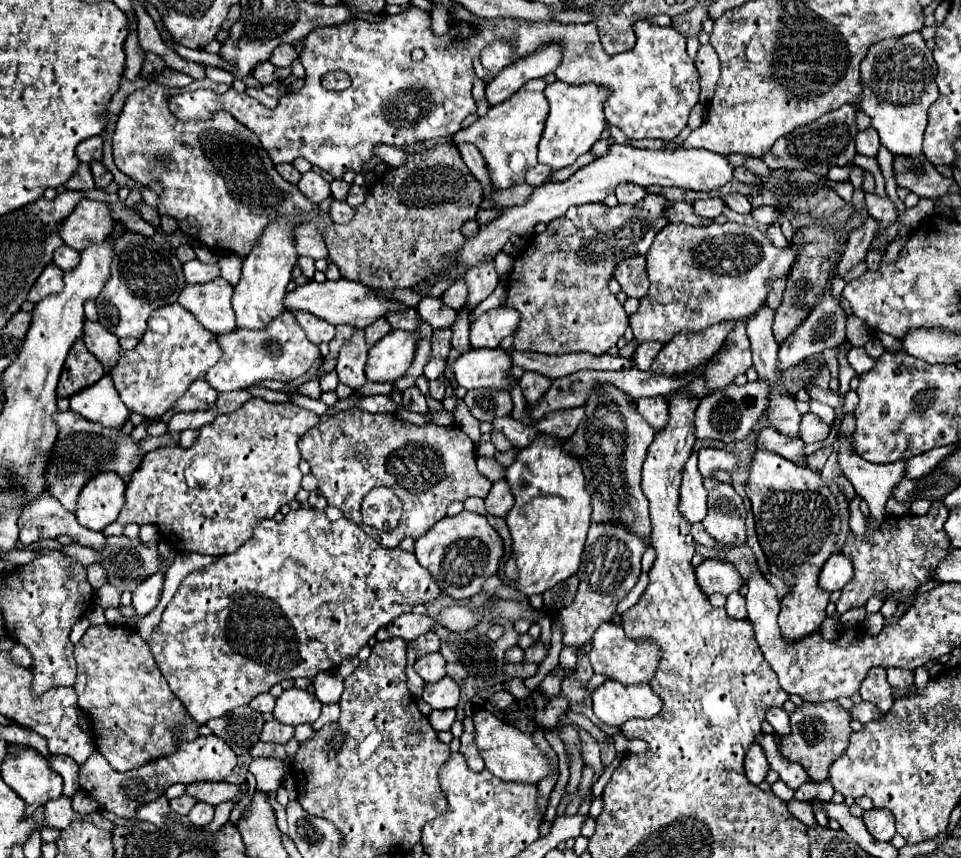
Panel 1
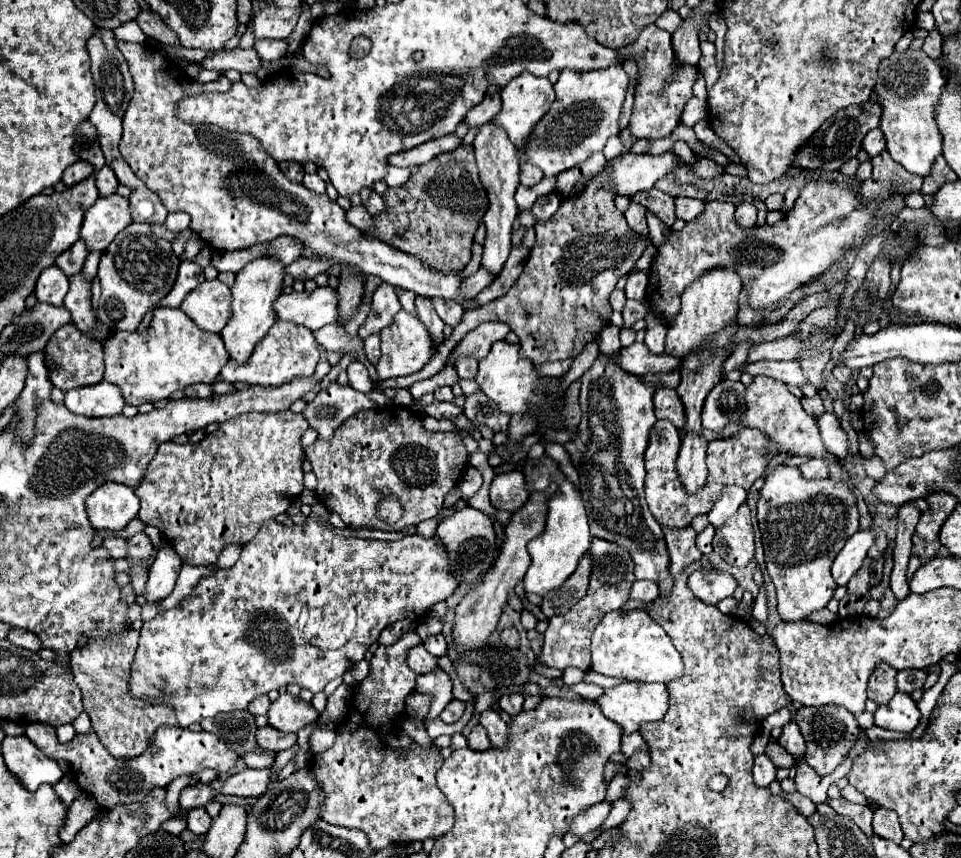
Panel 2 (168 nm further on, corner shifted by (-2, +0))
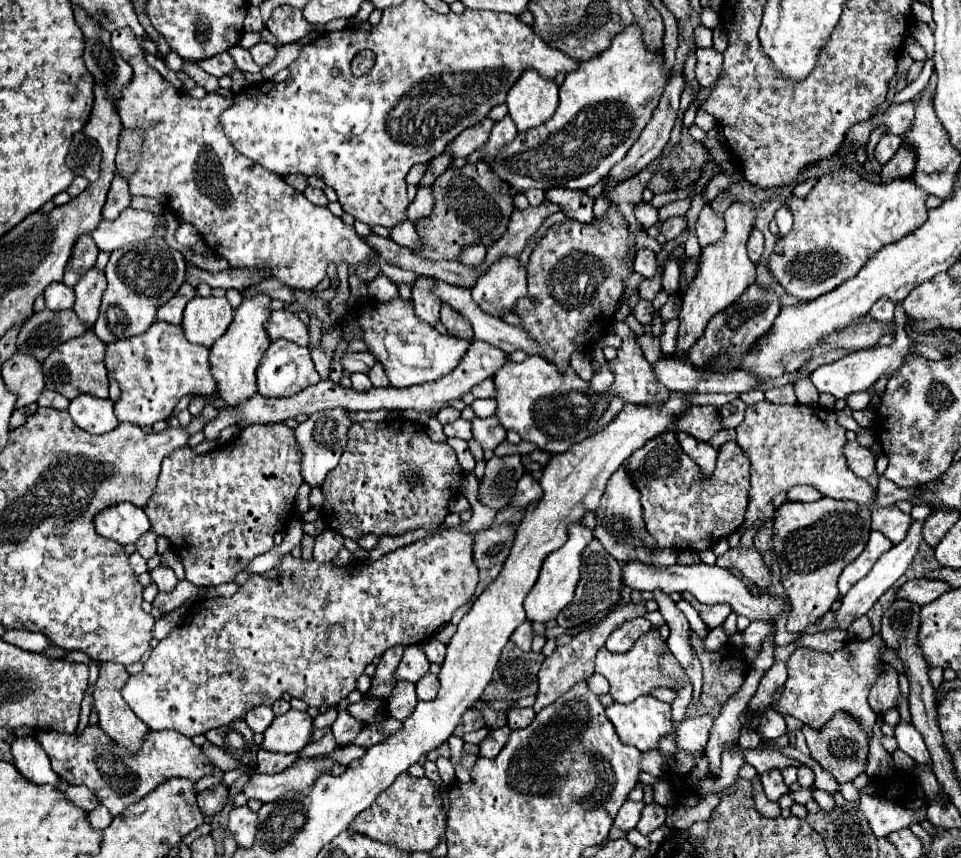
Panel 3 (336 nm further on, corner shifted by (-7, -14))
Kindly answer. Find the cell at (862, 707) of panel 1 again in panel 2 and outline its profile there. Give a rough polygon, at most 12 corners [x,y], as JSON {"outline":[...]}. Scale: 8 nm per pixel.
{"outline":[[896,692],[874,712],[876,726],[912,732],[920,710],[906,692]]}

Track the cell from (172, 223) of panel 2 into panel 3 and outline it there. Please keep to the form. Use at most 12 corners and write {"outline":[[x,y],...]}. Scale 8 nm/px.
{"outline":[[181,224],[175,240],[191,248],[201,234],[193,224]]}

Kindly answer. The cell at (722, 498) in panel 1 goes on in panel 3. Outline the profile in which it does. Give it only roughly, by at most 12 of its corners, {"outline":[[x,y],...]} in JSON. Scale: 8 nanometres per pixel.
{"outline":[[733,548],[717,566],[739,568],[759,588],[771,586],[771,570],[755,548]]}

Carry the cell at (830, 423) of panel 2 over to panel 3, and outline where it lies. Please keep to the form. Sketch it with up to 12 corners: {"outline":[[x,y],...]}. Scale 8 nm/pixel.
{"outline":[[847,442],[849,468],[869,478],[875,472],[875,454],[857,442]]}

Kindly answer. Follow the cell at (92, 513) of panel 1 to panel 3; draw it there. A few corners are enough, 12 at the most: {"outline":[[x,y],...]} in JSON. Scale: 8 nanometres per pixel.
{"outline":[[115,504],[95,516],[103,538],[135,544],[151,526],[141,508]]}

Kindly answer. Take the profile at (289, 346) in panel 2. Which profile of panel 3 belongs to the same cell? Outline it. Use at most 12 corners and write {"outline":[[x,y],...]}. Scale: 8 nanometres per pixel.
{"outline":[[271,342],[257,368],[261,396],[319,380],[309,348]]}

